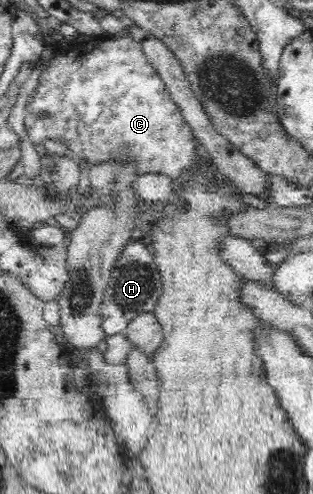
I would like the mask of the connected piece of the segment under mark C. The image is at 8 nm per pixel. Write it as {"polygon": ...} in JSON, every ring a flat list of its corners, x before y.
{"polygon":[[112,38,111,40,91,40,91,42,75,42,75,44,71,44,71,48,69,50,65,50,63,54,57,54,55,58,51,58,51,64,49,66,45,66,43,68,43,72,41,72,41,84,39,84,39,88,37,88,37,92,35,92,35,96,33,96,33,100,31,100,31,104,28,104,26,106,26,117,24,119,24,124,27,128,27,134,29,140,31,140,34,144,39,144,40,142,43,142,44,139,50,139,50,140,56,140,59,142,63,142,70,150,73,152,73,156,76,159,80,158,86,158,91,162,91,164,95,165,97,162,103,162,103,160,109,160,109,158,114,158,114,160,121,161,127,160,127,157,132,158,133,161,137,162,137,169,140,170,140,174,147,174,147,172,158,172,159,174,165,174,165,176,168,176,170,179,177,178,177,176,181,176,181,174,185,174,185,172,189,172,191,170,191,166,196,166,197,162,200,162,200,156,197,154,197,151,195,148,195,135,193,134,193,131,191,131,191,127,187,125,185,122,185,119,183,118,183,115,181,114,181,111,179,108,175,105,175,102,171,100,169,91,167,91,167,87,165,86,165,83,163,82,163,79,157,74,157,71,152,67,152,64,148,61,147,55,144,53,144,50,142,49,142,44,138,41,131,40,130,38]]}

